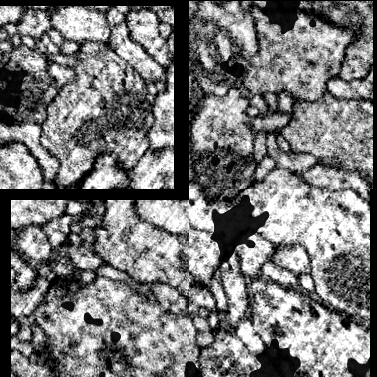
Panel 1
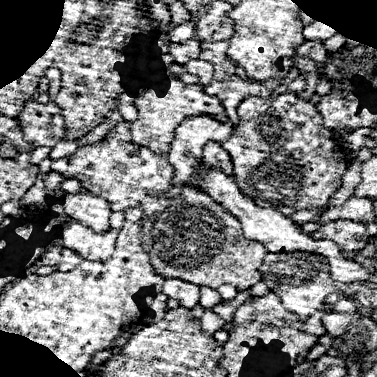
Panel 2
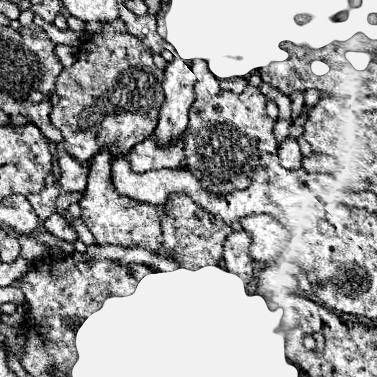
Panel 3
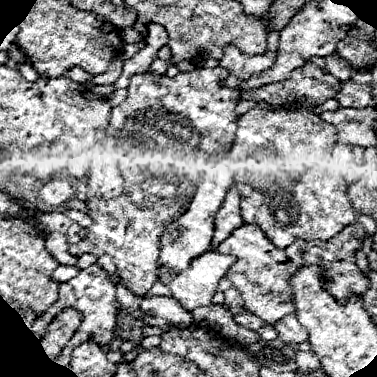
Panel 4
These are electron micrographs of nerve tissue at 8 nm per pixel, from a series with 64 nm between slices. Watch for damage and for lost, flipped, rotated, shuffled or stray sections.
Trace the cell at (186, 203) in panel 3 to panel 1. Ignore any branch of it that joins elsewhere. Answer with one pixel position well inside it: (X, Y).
(204, 254)

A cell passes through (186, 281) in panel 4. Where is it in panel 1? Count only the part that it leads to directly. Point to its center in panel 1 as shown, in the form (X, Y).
(150, 254)

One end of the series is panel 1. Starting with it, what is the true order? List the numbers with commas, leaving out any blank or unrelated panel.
1, 3, 2, 4

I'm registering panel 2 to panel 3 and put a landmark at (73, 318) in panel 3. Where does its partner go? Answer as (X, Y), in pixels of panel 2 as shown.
(99, 29)

